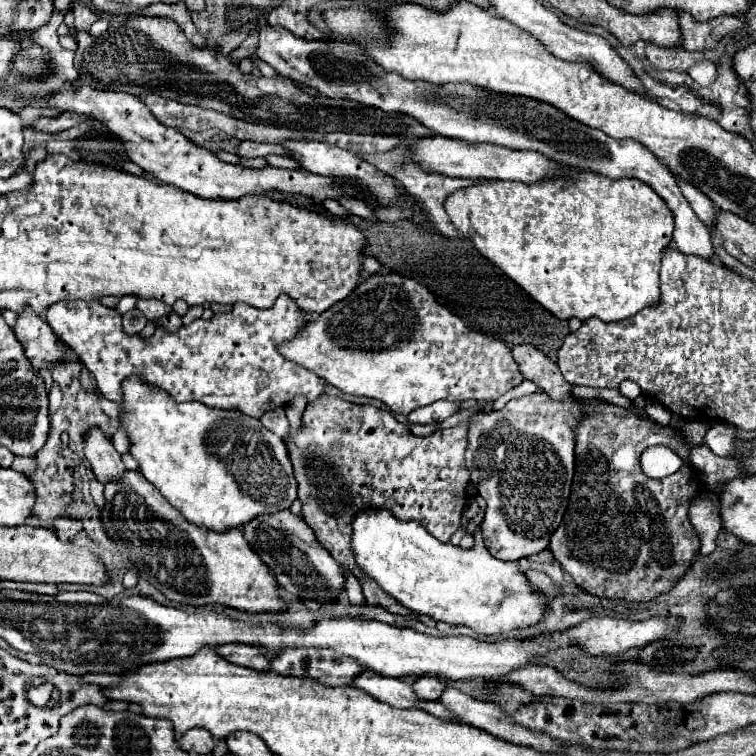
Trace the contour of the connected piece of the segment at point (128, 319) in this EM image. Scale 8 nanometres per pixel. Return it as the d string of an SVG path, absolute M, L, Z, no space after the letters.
M131 309L129 313L123 315L123 329L127 333L141 333L145 323L147 323L147 319L139 309Z

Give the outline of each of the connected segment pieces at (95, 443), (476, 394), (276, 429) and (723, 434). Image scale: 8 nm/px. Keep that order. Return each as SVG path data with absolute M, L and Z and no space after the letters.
M89 427L85 431L83 447L85 447L85 457L91 465L91 471L101 483L105 483L107 479L123 477L125 465L121 461L121 455L115 451L113 443L99 427Z
M377 273L377 275L371 275L369 279L365 279L363 283L359 283L351 293L349 297L345 297L343 301L335 303L333 307L329 307L327 311L323 311L317 319L311 319L307 323L307 327L289 343L281 345L279 347L279 353L283 353L285 359L317 373L319 377L327 379L329 385L341 389L343 393L349 393L349 395L361 395L361 397L373 397L373 399L379 399L383 401L393 413L401 413L401 415L409 415L411 411L415 411L417 407L423 407L423 405L431 405L435 401L451 401L451 403L461 403L461 401L467 401L467 399L475 399L475 401L495 401L499 399L501 395L505 395L507 391L511 391L515 385L513 385L513 379L517 375L521 375L519 371L519 365L515 363L515 359L511 357L511 349L499 341L499 339L491 339L483 333L477 333L473 329L469 329L457 315L453 315L447 307L443 307L441 303L435 301L435 297L423 287L419 285L417 281L411 281L407 277L399 277L397 273Z
M273 409L271 413L265 413L261 417L261 423L279 437L285 437L289 433L289 421L285 415L285 409Z
M717 423L711 429L707 429L703 437L703 443L719 457L731 457L735 453L735 441L737 441L737 435L733 433L731 427L723 423Z

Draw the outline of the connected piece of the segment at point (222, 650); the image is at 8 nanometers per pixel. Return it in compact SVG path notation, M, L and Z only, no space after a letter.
M233 643L233 645L217 645L215 651L217 651L217 655L221 655L229 663L257 669L257 671L269 671L269 657L259 647Z

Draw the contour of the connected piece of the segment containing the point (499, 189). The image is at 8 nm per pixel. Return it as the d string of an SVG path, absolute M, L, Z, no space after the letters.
M571 171L569 175L561 177L545 177L537 183L515 183L515 181L477 181L465 189L457 189L457 193L451 193L451 197L447 197L445 201L445 211L451 219L451 223L455 225L455 229L467 237L475 249L487 257L493 265L497 265L511 281L515 281L525 293L529 293L537 303L541 303L547 311L551 311L555 317L559 319L571 319L577 317L581 321L589 319L589 317L599 317L601 321L619 321L619 319L627 319L635 313L639 313L643 307L657 303L659 301L659 269L661 269L661 251L671 243L671 233L673 233L673 215L669 211L669 207L665 205L665 201L649 189L647 183L639 181L639 179L619 179L619 181L611 181L609 177L597 175L597 173L589 173L589 171Z

